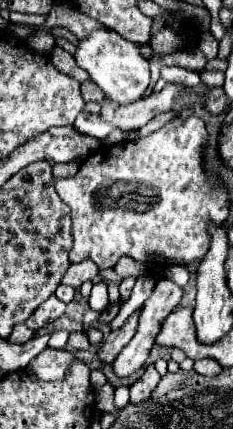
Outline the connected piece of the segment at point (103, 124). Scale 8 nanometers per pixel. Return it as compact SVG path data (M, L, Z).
M167 84L159 94L151 94L147 98L141 98L139 102L133 102L131 106L119 106L117 102L111 102L109 98L105 98L101 102L87 102L83 112L79 112L79 116L75 118L73 126L75 126L75 130L79 130L79 134L91 134L99 142L103 142L103 138L107 138L107 134L111 134L113 128L121 128L125 132L137 130L137 128L145 126L153 116L157 116L161 112L169 112L173 106L173 98L183 96L183 90L185 90L185 86Z

